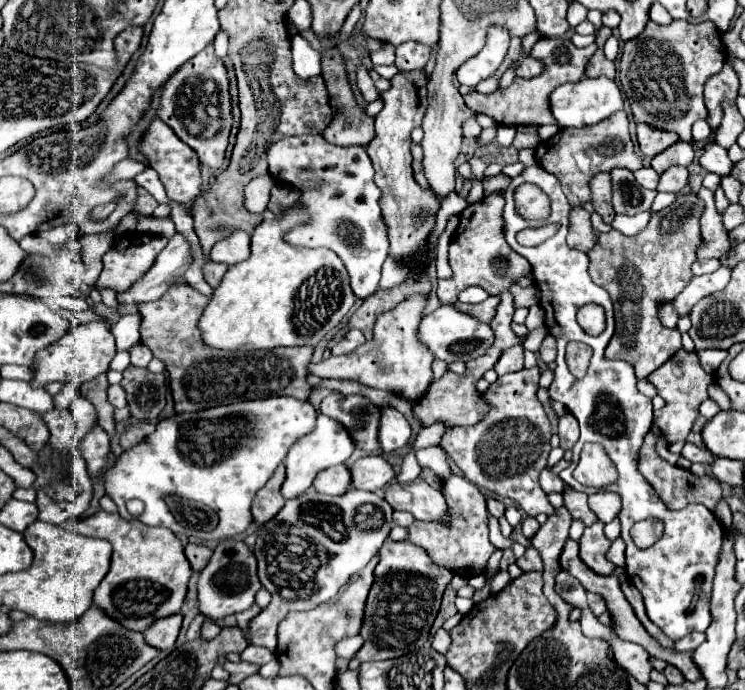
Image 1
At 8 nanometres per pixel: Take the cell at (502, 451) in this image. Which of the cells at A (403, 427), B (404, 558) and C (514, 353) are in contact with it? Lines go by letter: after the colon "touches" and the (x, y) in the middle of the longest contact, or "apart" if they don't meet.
A: apart
B: apart
C: touches (511, 372)

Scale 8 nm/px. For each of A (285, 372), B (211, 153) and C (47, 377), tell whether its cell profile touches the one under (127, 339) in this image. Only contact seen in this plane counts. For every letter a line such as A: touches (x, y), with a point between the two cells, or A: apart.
A: touches (140, 321)
B: apart
C: touches (114, 337)

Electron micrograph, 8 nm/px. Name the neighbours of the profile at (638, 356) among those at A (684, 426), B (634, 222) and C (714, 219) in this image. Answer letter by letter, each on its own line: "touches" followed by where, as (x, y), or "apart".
A: touches (663, 362)
B: touches (637, 232)
C: touches (699, 224)

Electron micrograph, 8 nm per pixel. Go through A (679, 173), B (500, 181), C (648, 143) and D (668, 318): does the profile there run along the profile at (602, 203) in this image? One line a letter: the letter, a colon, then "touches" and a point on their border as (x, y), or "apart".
A: apart
B: apart
C: apart
D: apart

